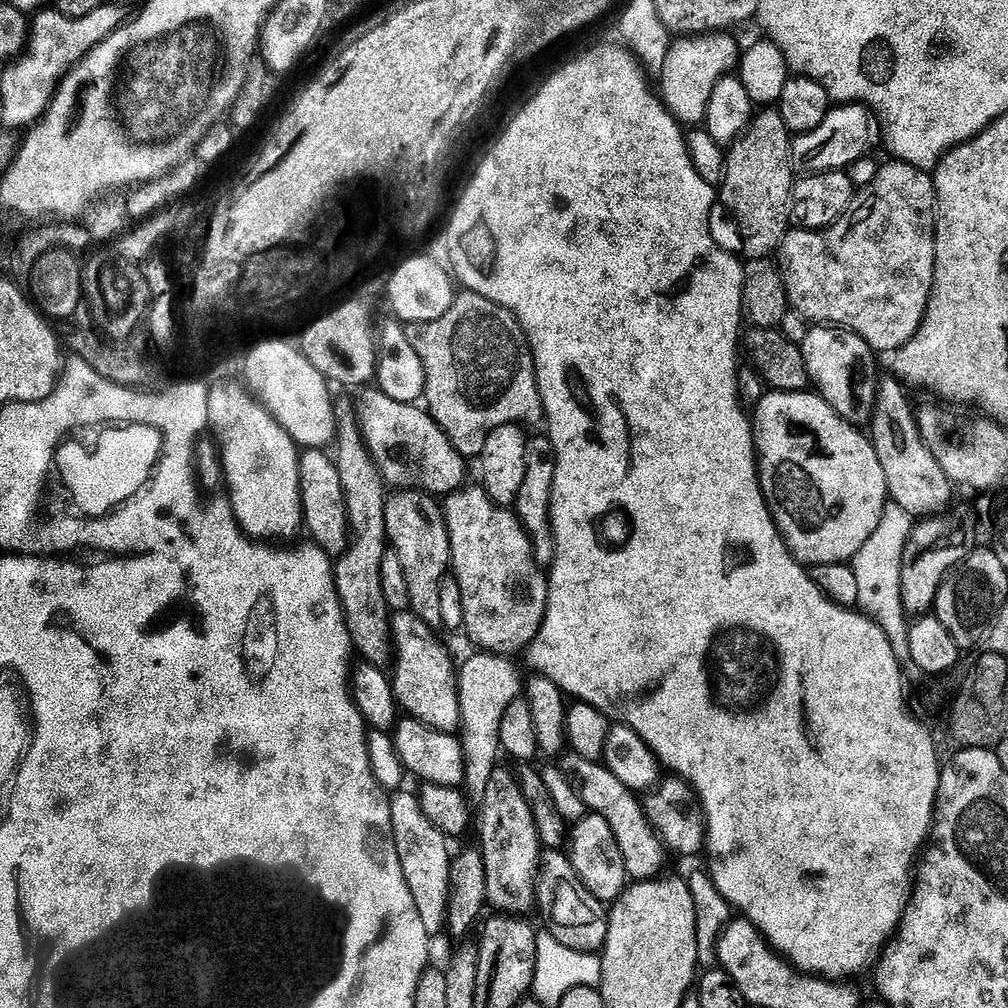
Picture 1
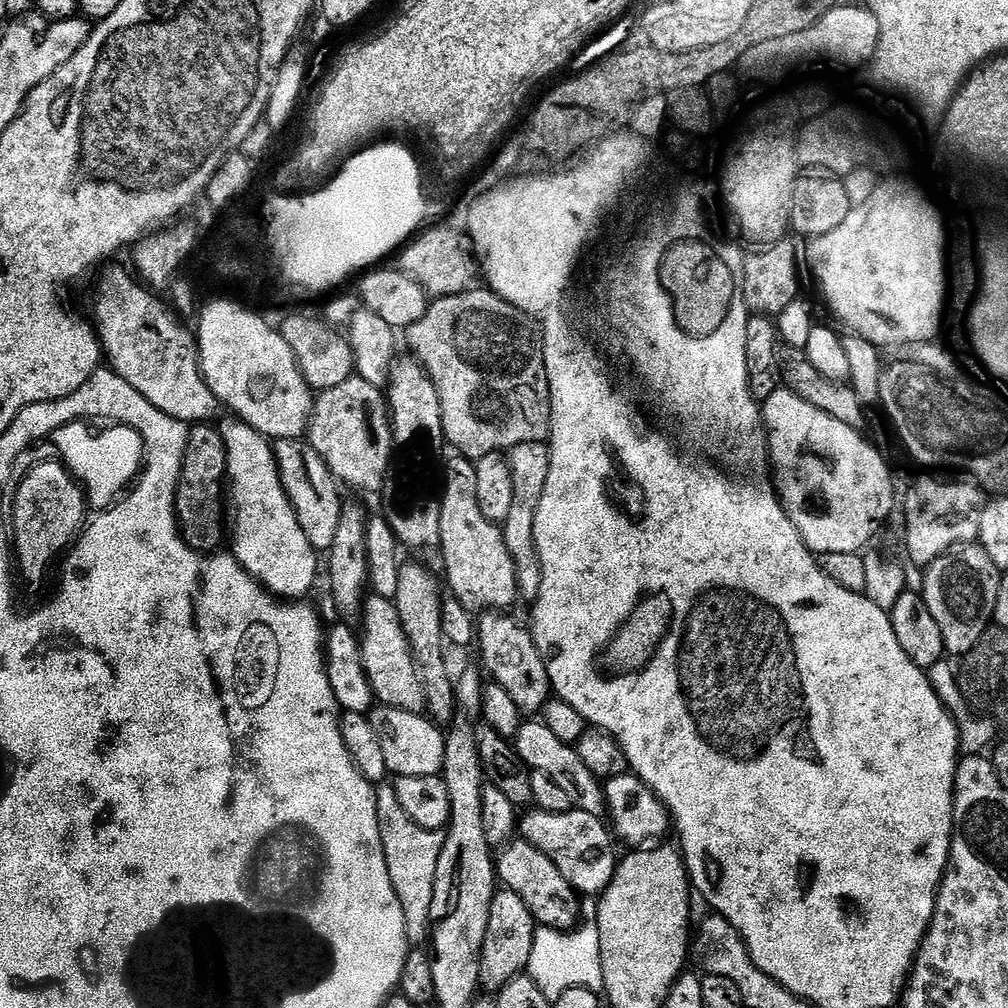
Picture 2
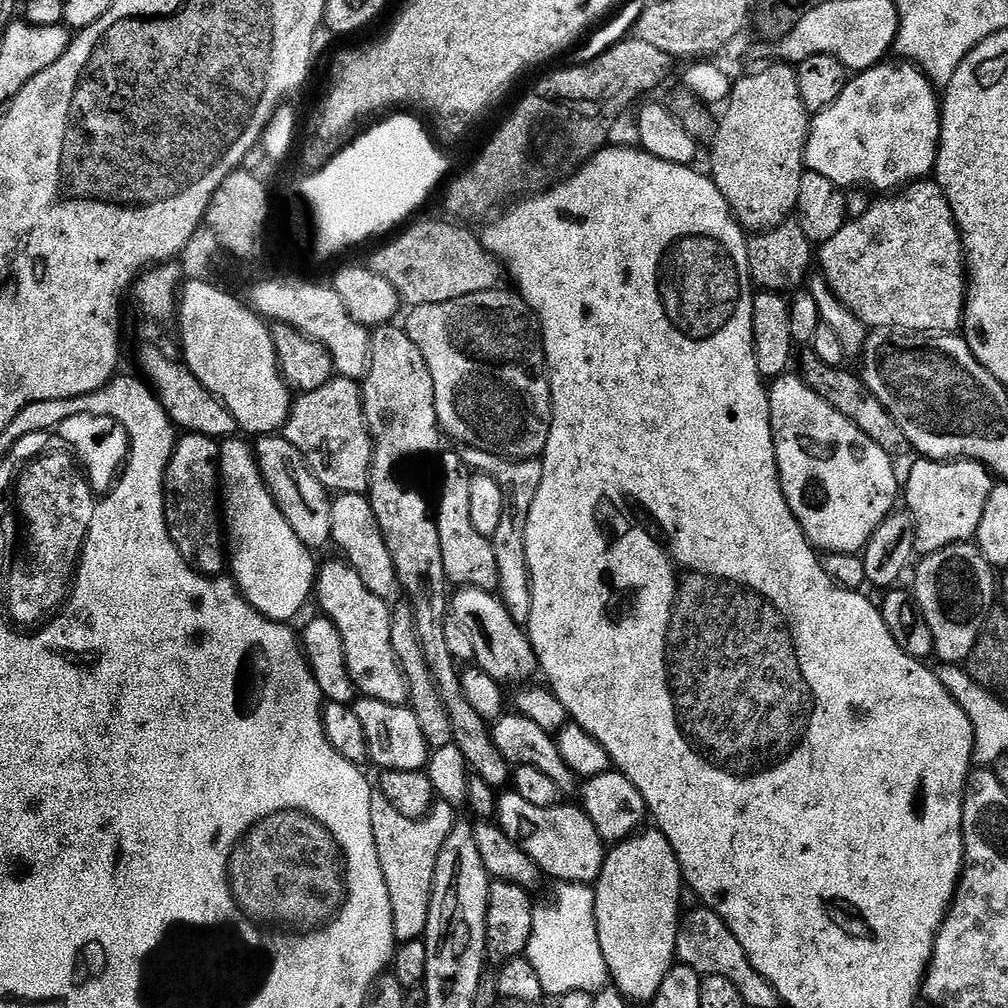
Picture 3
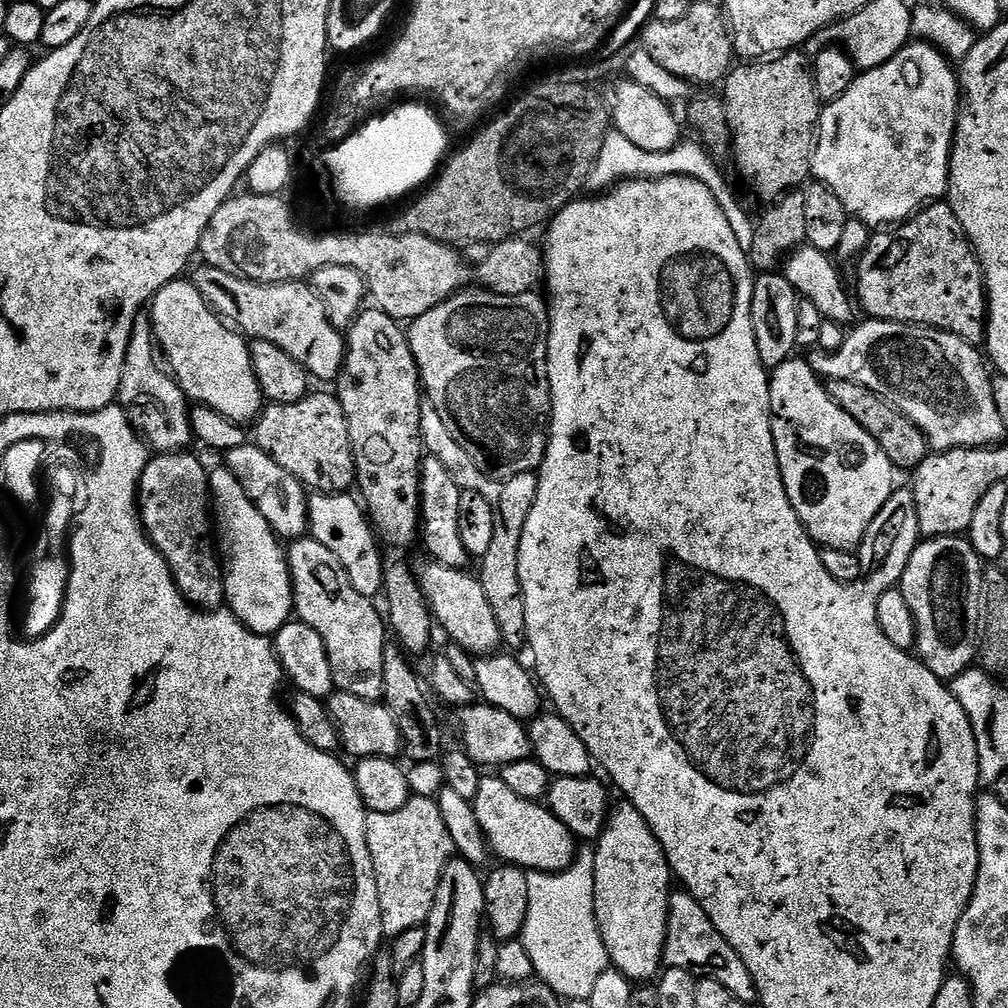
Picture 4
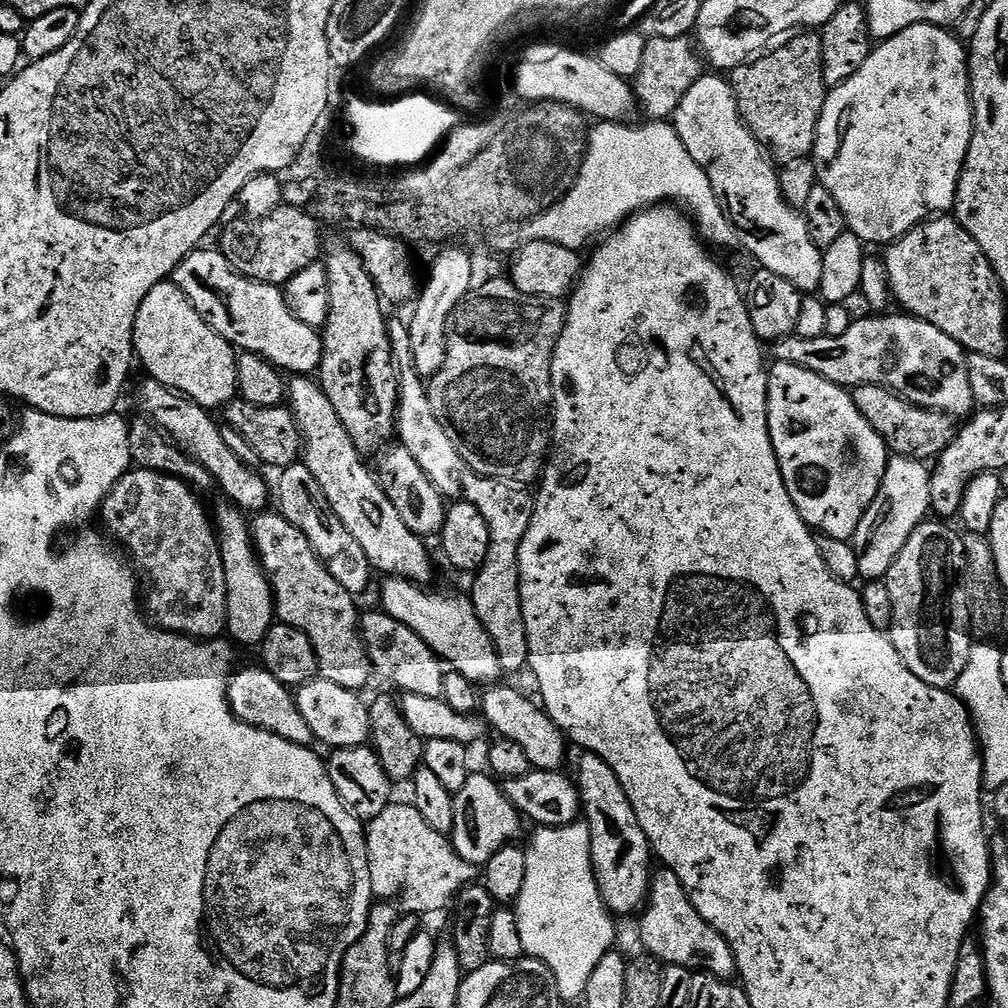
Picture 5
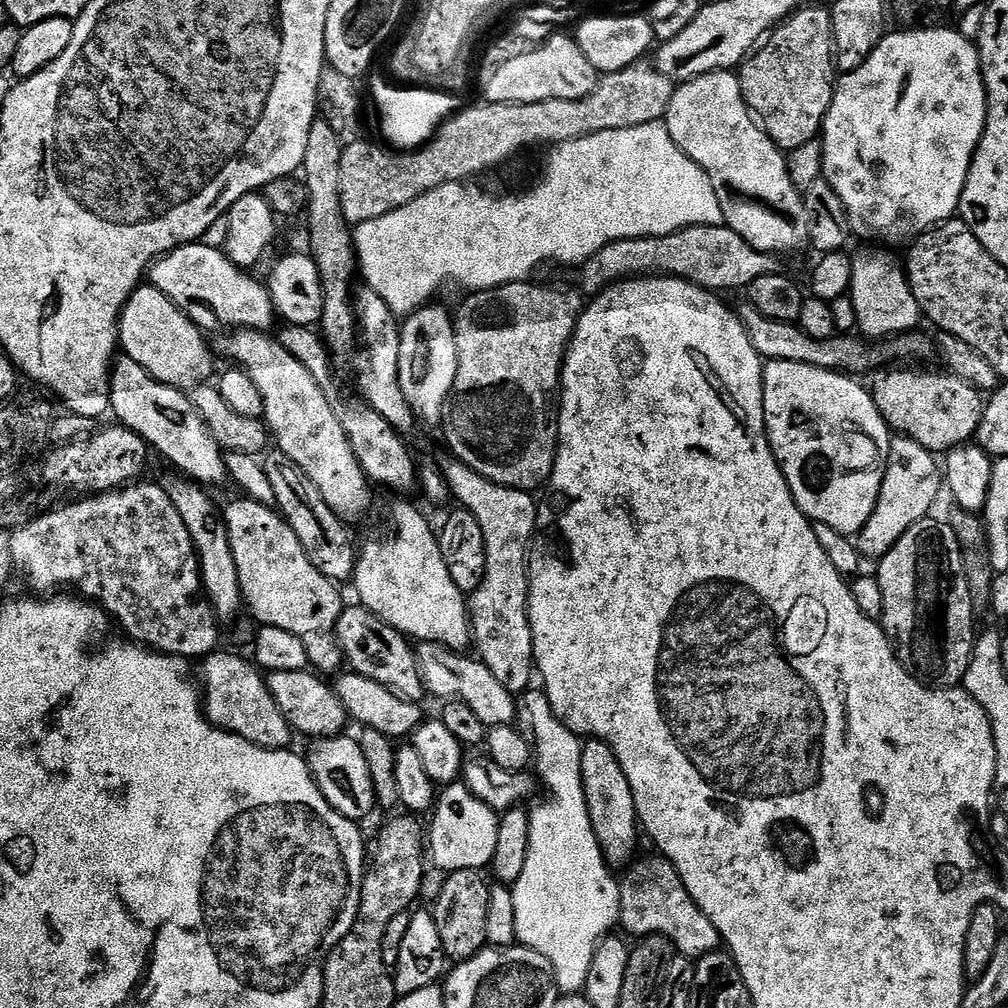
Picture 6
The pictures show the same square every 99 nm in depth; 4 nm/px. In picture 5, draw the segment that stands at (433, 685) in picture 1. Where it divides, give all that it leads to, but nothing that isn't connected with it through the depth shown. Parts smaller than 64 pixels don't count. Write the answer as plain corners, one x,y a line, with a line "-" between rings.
268,510
257,515
250,527
256,555
272,584
279,623
294,626
310,638
320,663
319,675
323,679
338,682
338,686
346,686
352,692
364,690
368,679
374,676
374,669
364,645
362,612
356,609
357,601
320,561
306,534
284,516
272,512

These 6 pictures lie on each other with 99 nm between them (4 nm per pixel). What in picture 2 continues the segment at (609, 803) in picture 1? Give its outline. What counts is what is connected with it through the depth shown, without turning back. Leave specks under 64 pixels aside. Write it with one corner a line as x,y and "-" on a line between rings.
543,722
521,723
514,739
514,747
525,766
532,772
546,774
556,786
564,791
569,805
575,810
602,818
607,813
601,781
586,768
575,747
562,743
547,724

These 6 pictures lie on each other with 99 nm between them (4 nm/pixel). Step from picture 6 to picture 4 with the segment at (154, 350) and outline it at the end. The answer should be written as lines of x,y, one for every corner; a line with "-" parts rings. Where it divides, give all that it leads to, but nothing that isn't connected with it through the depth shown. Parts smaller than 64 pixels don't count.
191,279
170,280
161,288
150,300
150,324
163,355
168,355
166,364
176,383
189,401
199,401
228,421
241,426
247,425
247,420
255,421
265,407
266,397
256,375
253,349
248,349
249,341
217,315

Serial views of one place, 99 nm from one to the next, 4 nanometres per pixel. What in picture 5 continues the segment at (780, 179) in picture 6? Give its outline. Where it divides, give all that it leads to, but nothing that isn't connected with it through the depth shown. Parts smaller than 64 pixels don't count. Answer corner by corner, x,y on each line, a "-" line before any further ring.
701,75
676,107
674,127
678,138
710,178
714,194
740,233
743,251
748,251
763,271
786,278
802,294
819,293
824,253
814,246
803,215
782,198
777,165
740,119
731,83
720,77
723,75
712,75
716,76

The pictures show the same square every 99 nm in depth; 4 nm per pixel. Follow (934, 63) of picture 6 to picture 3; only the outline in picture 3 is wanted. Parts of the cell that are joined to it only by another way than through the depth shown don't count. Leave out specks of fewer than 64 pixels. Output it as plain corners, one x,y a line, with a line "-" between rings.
884,62
861,71
849,79
834,106
815,113
804,151
807,171
817,172
822,178
830,178
830,182
845,190
863,186
865,189
877,188
880,194
888,194
913,182
923,181
933,175
936,167
936,151
940,149
940,105
932,81
911,62
896,62
893,68

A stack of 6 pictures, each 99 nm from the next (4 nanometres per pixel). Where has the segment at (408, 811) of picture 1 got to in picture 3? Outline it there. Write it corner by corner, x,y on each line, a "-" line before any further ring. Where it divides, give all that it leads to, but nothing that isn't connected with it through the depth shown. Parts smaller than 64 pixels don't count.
378,788
373,789
371,794
370,820
379,865
382,866
387,893
390,894
397,943
421,939
429,920
433,878
436,877
438,854
445,842
447,827
432,826
425,831
418,830
404,836
398,832
400,817

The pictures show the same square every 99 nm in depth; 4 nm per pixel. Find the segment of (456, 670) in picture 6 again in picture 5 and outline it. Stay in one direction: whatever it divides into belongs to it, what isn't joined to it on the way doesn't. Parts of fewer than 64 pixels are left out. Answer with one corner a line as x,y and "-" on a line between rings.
489,687
483,693
483,719
491,727
493,724
500,731
499,735
503,739
518,742
518,746
522,746
522,750
526,750
526,758
530,758
535,771
561,771
566,758
566,746
568,747
567,736
561,727
548,716
535,699
532,701
530,697
523,696
516,688
500,687

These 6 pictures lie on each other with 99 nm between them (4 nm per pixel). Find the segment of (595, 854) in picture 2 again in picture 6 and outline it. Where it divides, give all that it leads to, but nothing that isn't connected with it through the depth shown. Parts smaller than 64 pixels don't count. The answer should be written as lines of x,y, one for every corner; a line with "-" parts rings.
464,782
449,784
443,789
443,791
439,793
434,813
431,815
430,819
432,819
432,828
430,824
430,831
427,833
426,836
426,844
427,847
430,849
431,863
433,860
433,862
441,868
441,870
439,869
441,873
447,874
450,872
457,872
458,870
470,870
471,868
484,870
487,869
489,865
491,865
492,859
494,858
494,846
498,846
498,826
500,825
500,816
498,815
497,811
488,806
486,802
479,800
478,797
476,797
475,794
471,792
471,790

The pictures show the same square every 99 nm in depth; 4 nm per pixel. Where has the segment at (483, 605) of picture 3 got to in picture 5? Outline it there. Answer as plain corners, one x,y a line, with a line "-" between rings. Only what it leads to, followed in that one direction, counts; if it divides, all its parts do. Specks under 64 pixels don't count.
304,374
293,380
296,381
287,385
286,392
302,437
302,463
318,478
318,486
322,486
334,514
338,514
342,526
354,534
358,546
366,550
366,558
377,573
385,572
383,575
388,578
427,585
432,576
432,560
424,545
427,543
402,522
398,510
394,510
394,502
390,502
382,490
377,473
364,465
367,464
365,457
354,446
350,434
346,434
346,426
342,426
338,414
334,414
334,406
330,406
330,398
326,398
319,383

